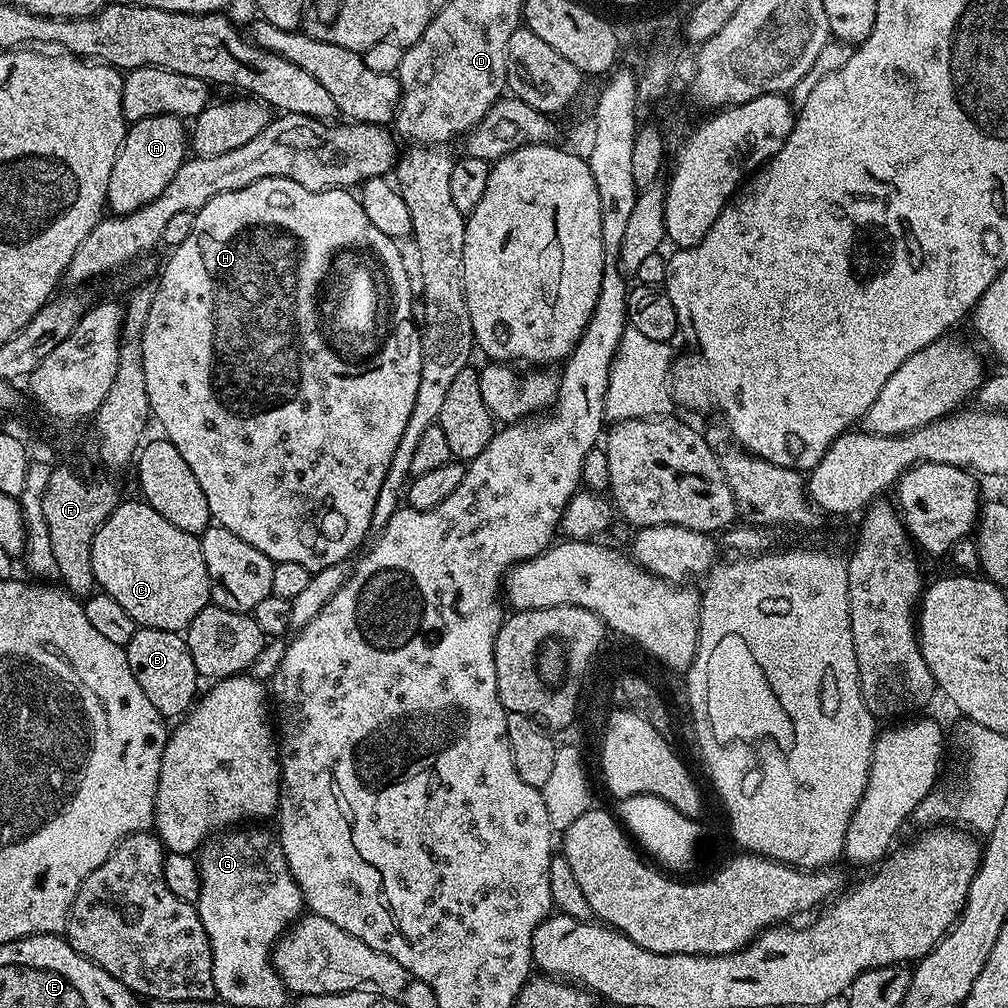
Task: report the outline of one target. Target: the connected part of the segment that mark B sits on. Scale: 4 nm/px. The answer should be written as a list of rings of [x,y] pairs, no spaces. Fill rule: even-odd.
[[[137,627],[134,638],[130,638],[126,647],[130,670],[134,678],[138,678],[138,686],[142,686],[154,710],[158,710],[165,718],[183,717],[198,696],[198,691],[196,692],[198,677],[194,670],[194,658],[190,658],[190,650],[183,635],[157,628]]]

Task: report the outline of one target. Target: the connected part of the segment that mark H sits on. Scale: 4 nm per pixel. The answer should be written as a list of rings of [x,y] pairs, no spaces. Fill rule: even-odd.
[[[262,178],[242,190],[230,190],[226,194],[218,194],[218,198],[210,198],[210,202],[195,213],[194,230],[190,230],[186,242],[175,245],[171,249],[172,257],[162,264],[158,276],[160,285],[155,285],[152,293],[150,318],[146,318],[146,326],[140,333],[142,370],[146,374],[151,419],[164,427],[163,435],[176,447],[178,454],[186,458],[186,466],[194,470],[194,478],[198,478],[198,486],[202,486],[202,494],[206,494],[206,506],[210,506],[212,520],[219,527],[230,530],[230,534],[238,534],[242,542],[250,542],[254,550],[262,550],[262,554],[274,562],[298,562],[298,566],[306,566],[308,572],[320,572],[345,563],[349,559],[347,556],[364,539],[369,539],[368,532],[373,529],[374,502],[378,502],[378,490],[382,490],[394,450],[398,450],[398,442],[402,442],[402,430],[406,430],[406,422],[410,422],[410,410],[414,410],[418,381],[422,378],[421,329],[412,320],[411,314],[414,280],[408,277],[400,247],[397,241],[382,234],[382,230],[366,218],[366,210],[349,189],[327,188],[315,192],[286,178]],[[344,244],[372,244],[372,248],[388,260],[388,272],[392,272],[393,285],[396,286],[399,327],[396,328],[396,336],[392,336],[392,344],[388,344],[388,352],[384,352],[384,360],[380,360],[380,368],[372,368],[372,372],[340,369],[332,356],[328,356],[317,335],[315,312],[312,312],[313,296],[317,294],[320,276],[327,268],[329,252]]]

